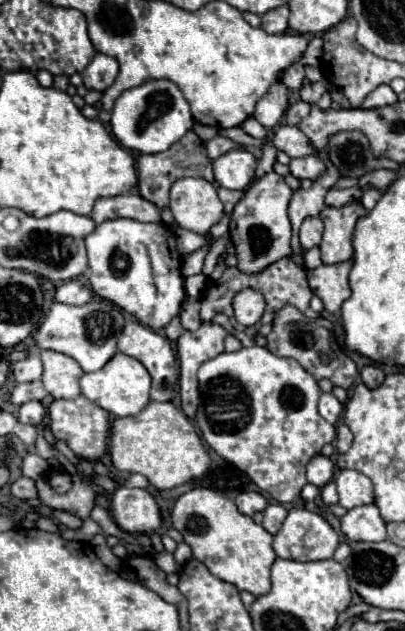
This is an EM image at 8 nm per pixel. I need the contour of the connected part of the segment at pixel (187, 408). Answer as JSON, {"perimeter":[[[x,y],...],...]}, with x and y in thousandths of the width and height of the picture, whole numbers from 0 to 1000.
{"perimeter":[[[501,510],[481,526],[452,526],[437,539],[442,561],[442,612],[447,612],[447,647],[462,662],[481,662],[491,643],[486,583],[551,558],[551,539],[560,523],[541,513]]]}

